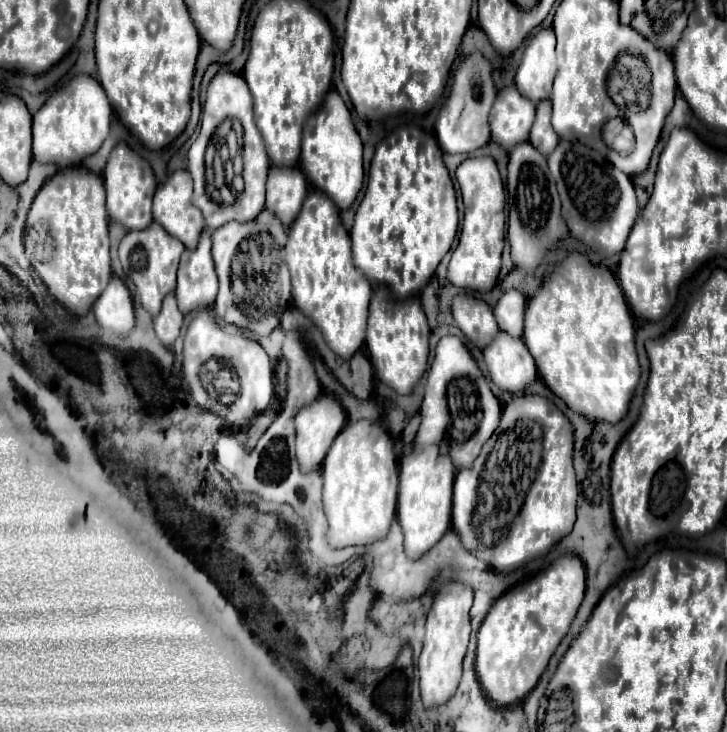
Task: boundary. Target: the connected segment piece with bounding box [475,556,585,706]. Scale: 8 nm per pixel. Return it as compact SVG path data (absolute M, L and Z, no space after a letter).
M561 556L533 580L505 592L477 632L475 672L485 696L497 706L521 702L539 682L551 656L569 632L585 596L585 568L577 556Z

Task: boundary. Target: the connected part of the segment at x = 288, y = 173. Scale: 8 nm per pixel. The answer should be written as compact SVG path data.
M271 168L267 180L267 202L265 210L275 214L287 228L307 194L307 178L299 168Z

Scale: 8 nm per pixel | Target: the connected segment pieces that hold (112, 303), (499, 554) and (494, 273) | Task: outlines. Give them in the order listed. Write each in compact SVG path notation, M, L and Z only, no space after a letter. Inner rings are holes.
M117 276L111 278L105 292L95 302L93 314L103 330L109 330L121 338L129 336L129 332L133 330L135 326L133 300L127 286Z
M513 396L505 408L503 408L503 414L501 414L501 422L499 422L499 428L495 430L493 438L487 440L487 444L483 446L479 458L473 462L473 468L465 468L465 470L459 470L459 474L455 476L455 486L453 486L453 520L451 520L451 528L455 532L459 532L459 540L461 544L477 554L489 568L495 568L495 572L513 572L521 566L525 566L527 562L547 554L561 538L565 538L573 524L575 524L575 504L577 504L577 496L579 496L579 490L577 490L577 478L575 478L575 470L573 470L573 428L569 424L569 420L565 418L565 414L561 414L561 410L557 410L555 406L549 404L547 398L541 398L541 396ZM497 448L501 448L501 468L485 468L485 462L487 458L491 456L491 452L495 452Z
M487 156L467 158L457 168L457 182L465 204L465 218L459 244L453 250L451 262L447 266L447 280L459 288L467 288L473 292L489 292L497 284L501 270L501 252L506 236L506 188L501 182L493 158Z

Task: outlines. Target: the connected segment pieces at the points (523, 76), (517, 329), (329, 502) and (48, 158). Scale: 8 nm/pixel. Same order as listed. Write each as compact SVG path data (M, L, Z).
M549 28L537 32L529 40L517 68L515 84L523 96L527 96L533 104L539 104L539 100L549 100L555 74L555 34Z
M507 290L497 306L493 308L493 314L497 318L497 324L503 332L509 336L521 338L523 336L523 318L525 318L525 306L527 300L519 290Z
M359 420L349 426L345 426L339 436L335 438L331 450L327 452L323 466L323 508L329 522L327 528L327 542L331 548L347 548L347 546L365 546L373 544L377 540L383 540L389 532L389 526L395 518L395 506L397 506L397 464L393 454L393 440L387 434L387 430L375 422Z
M85 74L75 76L33 116L33 158L41 164L57 164L59 168L79 166L87 156L95 154L107 138L111 112L111 104L101 84Z

